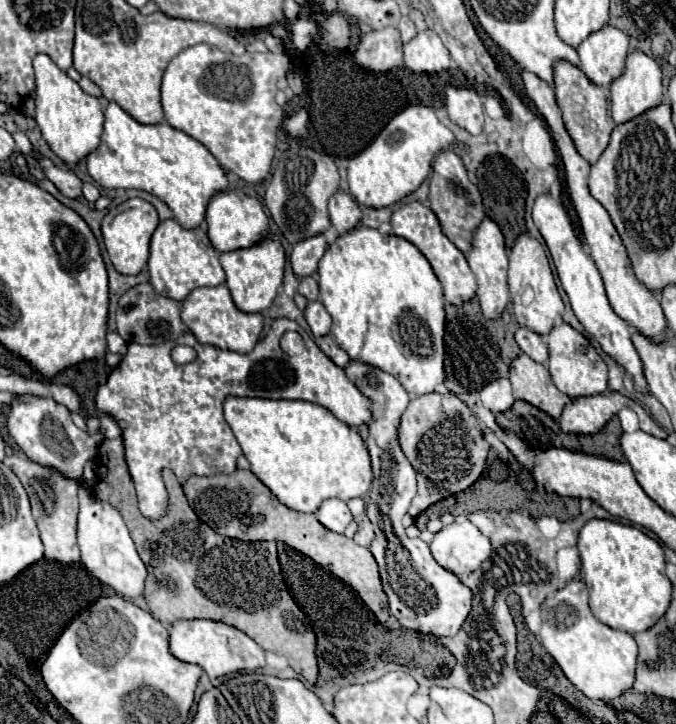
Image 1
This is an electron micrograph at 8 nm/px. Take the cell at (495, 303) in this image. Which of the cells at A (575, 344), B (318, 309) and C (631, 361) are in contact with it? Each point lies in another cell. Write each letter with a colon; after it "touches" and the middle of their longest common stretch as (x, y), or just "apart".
A: apart
B: apart
C: apart

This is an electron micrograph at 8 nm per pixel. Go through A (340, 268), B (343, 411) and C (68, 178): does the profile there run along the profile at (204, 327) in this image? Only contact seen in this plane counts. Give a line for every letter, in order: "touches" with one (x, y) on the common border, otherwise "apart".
A: apart
B: touches (223, 348)
C: apart

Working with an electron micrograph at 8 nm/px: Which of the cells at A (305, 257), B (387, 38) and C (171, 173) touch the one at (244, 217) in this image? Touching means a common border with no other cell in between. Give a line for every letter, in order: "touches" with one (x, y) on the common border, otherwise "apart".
A: apart
B: apart
C: touches (209, 201)

